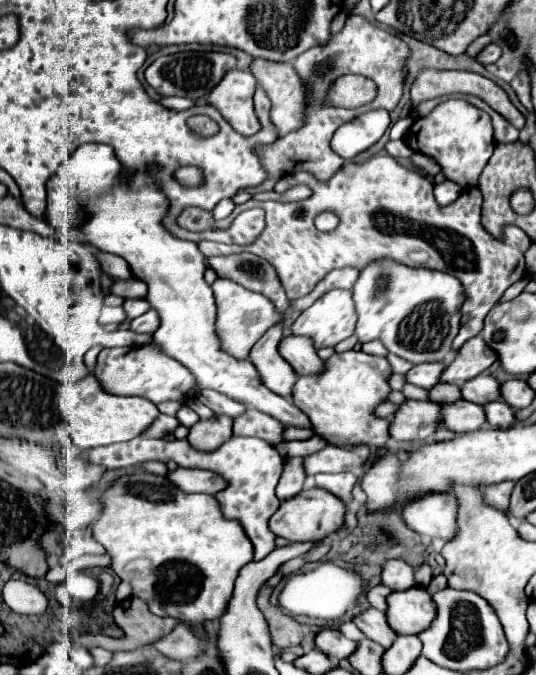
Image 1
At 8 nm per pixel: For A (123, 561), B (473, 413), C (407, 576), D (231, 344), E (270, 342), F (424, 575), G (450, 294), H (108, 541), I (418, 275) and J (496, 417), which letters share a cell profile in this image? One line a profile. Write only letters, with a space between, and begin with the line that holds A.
A H
B
C
D
E
F
G I
J

